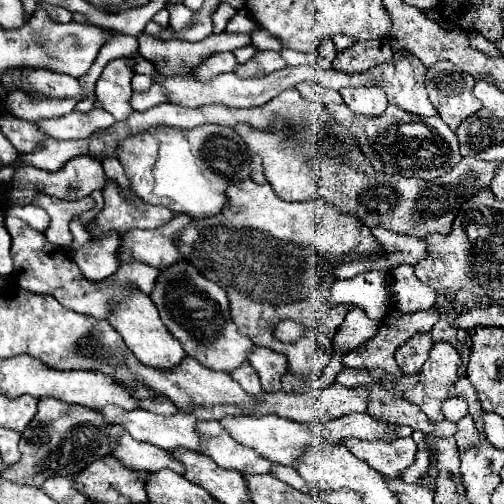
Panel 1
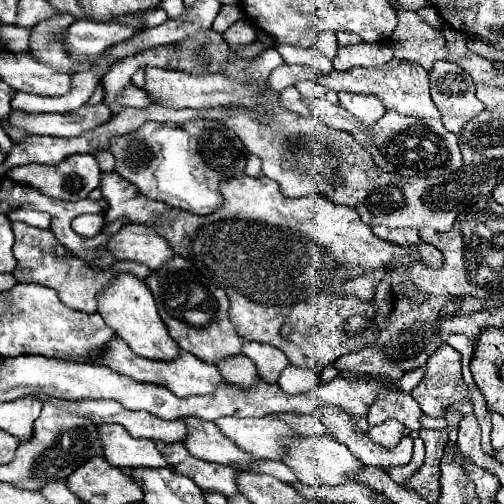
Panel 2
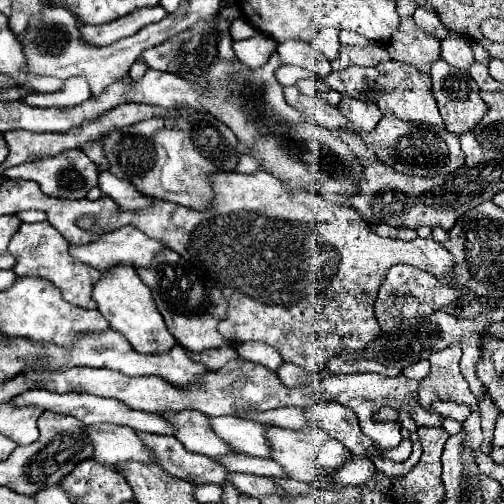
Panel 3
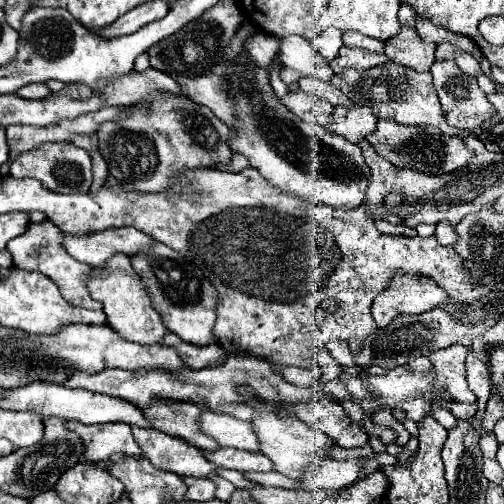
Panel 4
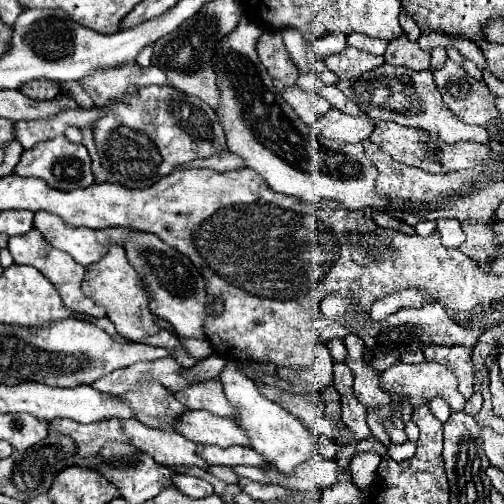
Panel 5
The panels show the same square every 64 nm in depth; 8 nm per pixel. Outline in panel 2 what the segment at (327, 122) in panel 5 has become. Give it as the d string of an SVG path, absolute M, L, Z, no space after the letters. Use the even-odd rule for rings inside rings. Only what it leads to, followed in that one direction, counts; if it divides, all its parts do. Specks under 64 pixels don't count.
M340 92L338 98L340 98L340 106L346 108L348 112L352 112L356 118L360 118L364 124L374 124L386 112L386 108L378 96Z

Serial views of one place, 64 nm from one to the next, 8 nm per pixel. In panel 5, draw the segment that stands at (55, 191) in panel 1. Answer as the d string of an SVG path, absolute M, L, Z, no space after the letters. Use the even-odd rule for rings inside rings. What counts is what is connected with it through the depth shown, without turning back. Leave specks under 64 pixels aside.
M56 136L56 140L46 140L44 144L36 144L36 148L24 150L20 162L14 168L14 174L36 176L36 178L42 178L46 184L50 184L56 190L70 192L76 188L88 188L94 182L90 164L92 164L92 160L88 156L88 150L82 144L72 144L66 140L66 136Z

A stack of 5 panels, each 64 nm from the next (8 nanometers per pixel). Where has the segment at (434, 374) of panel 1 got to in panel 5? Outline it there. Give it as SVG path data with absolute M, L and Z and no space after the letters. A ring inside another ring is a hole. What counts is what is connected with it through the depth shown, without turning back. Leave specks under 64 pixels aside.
M428 346L424 348L424 356L426 360L438 362L446 368L452 370L452 374L458 380L458 392L462 392L462 396L466 400L472 398L472 362L470 356L472 352L464 346Z

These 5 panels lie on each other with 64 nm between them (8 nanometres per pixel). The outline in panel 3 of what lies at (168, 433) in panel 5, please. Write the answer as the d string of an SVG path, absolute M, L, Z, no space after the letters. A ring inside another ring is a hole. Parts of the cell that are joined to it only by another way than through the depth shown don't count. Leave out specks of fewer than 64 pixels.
M138 434L138 436L154 450L156 464L160 464L172 476L188 480L196 486L212 482L224 488L226 484L230 484L226 466L222 466L212 458L188 452L174 436L156 436L156 434Z

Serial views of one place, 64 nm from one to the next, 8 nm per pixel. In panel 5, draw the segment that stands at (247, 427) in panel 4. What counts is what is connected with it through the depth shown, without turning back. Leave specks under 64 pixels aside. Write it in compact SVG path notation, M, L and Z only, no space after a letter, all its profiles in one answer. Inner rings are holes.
M192 410L182 422L176 422L176 430L192 442L212 446L250 446L248 436L232 418L214 416L208 410Z

